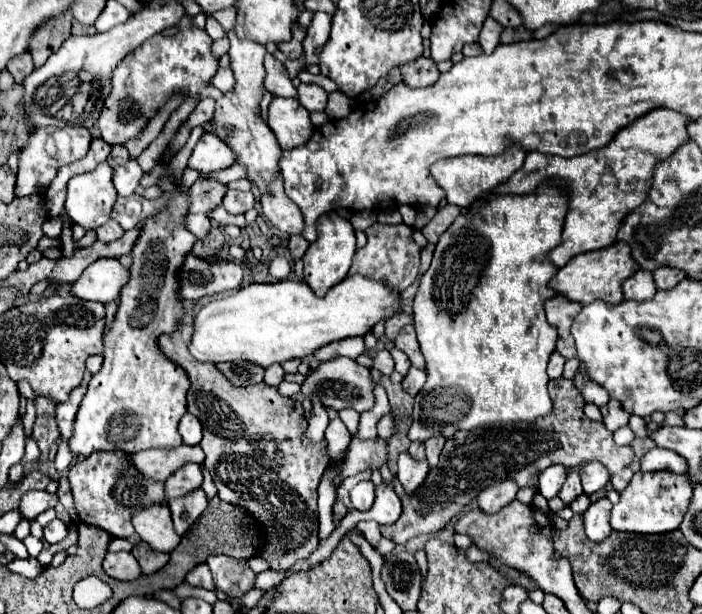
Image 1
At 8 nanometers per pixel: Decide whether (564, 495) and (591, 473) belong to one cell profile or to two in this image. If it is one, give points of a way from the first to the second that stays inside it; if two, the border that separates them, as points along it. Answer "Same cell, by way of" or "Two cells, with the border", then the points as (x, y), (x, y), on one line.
Two cells, with the border (577, 468), (583, 486), (583, 493)

